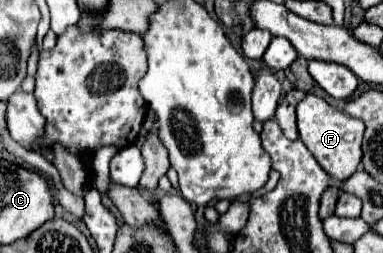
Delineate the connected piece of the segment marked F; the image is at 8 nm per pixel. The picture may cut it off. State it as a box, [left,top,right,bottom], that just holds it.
[298,95,364,181]

